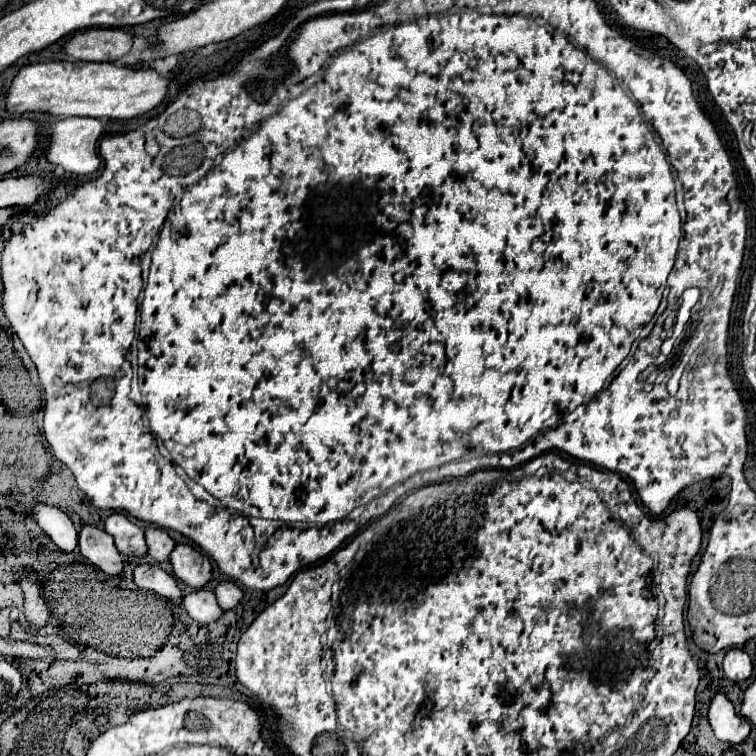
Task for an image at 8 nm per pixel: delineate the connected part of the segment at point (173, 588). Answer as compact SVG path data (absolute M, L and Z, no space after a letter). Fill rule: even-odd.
M140 562L134 568L134 584L140 590L150 590L162 598L168 598L170 602L180 602L182 600L182 592L174 580L174 576L170 576L168 572L164 572L158 564L148 564L148 562Z

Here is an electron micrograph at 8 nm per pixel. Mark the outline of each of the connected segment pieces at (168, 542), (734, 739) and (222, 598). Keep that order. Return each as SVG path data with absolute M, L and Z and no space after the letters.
M146 526L144 536L148 544L148 554L156 560L168 560L176 542L164 530L158 530L156 526Z
M716 692L710 700L708 720L714 730L714 736L728 744L742 744L750 734L750 722L736 714L732 702L724 692Z
M220 580L218 586L214 588L214 594L216 594L218 606L222 610L230 610L230 608L234 608L242 600L242 590L234 582L230 582L230 580Z

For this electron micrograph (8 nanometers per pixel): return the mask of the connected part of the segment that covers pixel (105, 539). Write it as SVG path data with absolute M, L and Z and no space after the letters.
M84 524L78 532L78 548L84 558L88 558L94 566L98 566L106 574L122 572L122 556L114 546L114 538L110 538L104 530Z

